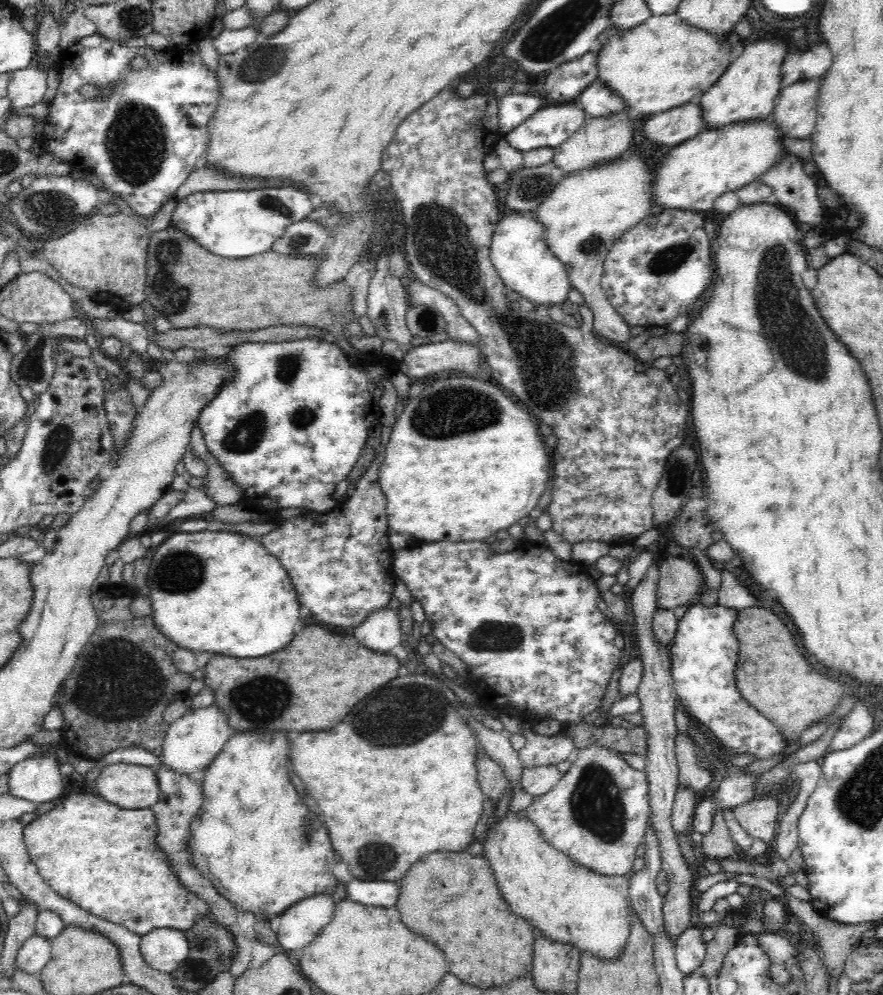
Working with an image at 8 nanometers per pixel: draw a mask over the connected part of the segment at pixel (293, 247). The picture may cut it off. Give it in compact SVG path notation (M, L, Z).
M307 219L289 224L284 234L271 246L284 254L318 254L324 242L330 238L330 227L318 225Z

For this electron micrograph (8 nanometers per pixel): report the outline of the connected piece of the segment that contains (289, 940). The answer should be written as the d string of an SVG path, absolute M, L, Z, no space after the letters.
M312 895L308 899L302 899L293 904L279 916L281 923L277 931L277 937L280 946L284 950L298 950L308 946L320 932L320 928L330 922L336 904L332 895Z

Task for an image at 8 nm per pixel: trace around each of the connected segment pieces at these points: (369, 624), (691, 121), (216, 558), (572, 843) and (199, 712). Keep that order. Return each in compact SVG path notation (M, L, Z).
M381 608L372 615L366 615L353 632L356 640L376 652L388 653L404 640L398 613L390 608Z
M686 103L651 115L643 124L644 136L650 142L674 146L695 137L703 129L702 109L698 104Z
M208 529L203 532L182 533L178 532L170 535L157 548L151 560L151 566L147 574L147 585L149 586L148 596L152 605L152 616L154 624L164 636L170 640L174 640L179 648L190 649L197 652L216 652L216 655L224 655L236 657L239 659L258 659L260 656L266 656L270 652L276 652L280 648L284 648L292 638L294 638L294 630L296 630L296 622L298 622L298 614L300 614L300 603L298 603L298 593L294 591L288 571L284 569L280 560L276 556L271 555L262 545L260 539L250 538L244 534L235 534L232 531L210 531Z
M600 745L588 746L587 748L577 750L570 770L568 770L564 776L561 776L560 781L546 794L535 796L531 806L528 808L528 818L541 829L541 835L544 836L554 848L560 852L565 852L566 856L569 856L572 860L576 860L578 864L589 868L590 871L600 873L606 877L627 877L632 874L632 866L636 858L636 849L639 844L643 842L651 812L649 808L649 788L646 774L632 769L629 762L626 762L621 755L622 754L618 753L618 750L608 749L606 746Z
M194 705L183 716L169 724L163 742L161 763L171 772L178 772L186 776L190 776L194 772L206 771L210 762L218 756L222 748L225 748L233 733L234 730L228 724L226 715L218 709L218 706L198 708Z

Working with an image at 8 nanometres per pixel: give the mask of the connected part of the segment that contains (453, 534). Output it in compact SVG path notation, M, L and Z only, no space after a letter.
M448 376L438 378L428 384L417 398L408 401L408 406L404 406L404 414L397 418L392 436L390 436L388 446L386 446L386 458L380 467L380 486L386 500L388 500L387 521L390 532L397 534L414 536L419 542L438 542L442 540L466 541L484 540L490 534L498 530L508 529L512 524L516 524L524 516L533 516L537 512L536 504L538 498L546 490L546 482L549 477L550 456L544 450L542 438L538 434L538 428L534 428L536 422L532 422L531 414L524 412L518 402L510 400L508 393L497 383L486 382L485 380L464 376Z

